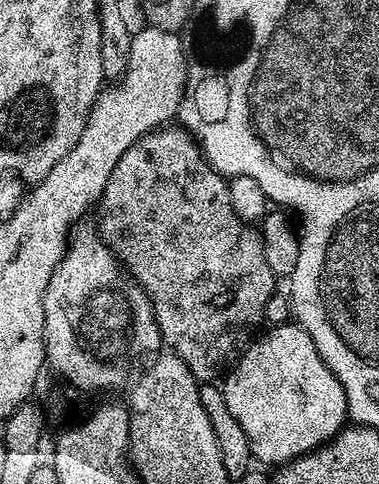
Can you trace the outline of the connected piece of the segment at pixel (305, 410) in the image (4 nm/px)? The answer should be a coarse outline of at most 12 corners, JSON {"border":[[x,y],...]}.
{"border":[[298,324],[272,325],[222,379],[252,459],[327,445],[345,388]]}

